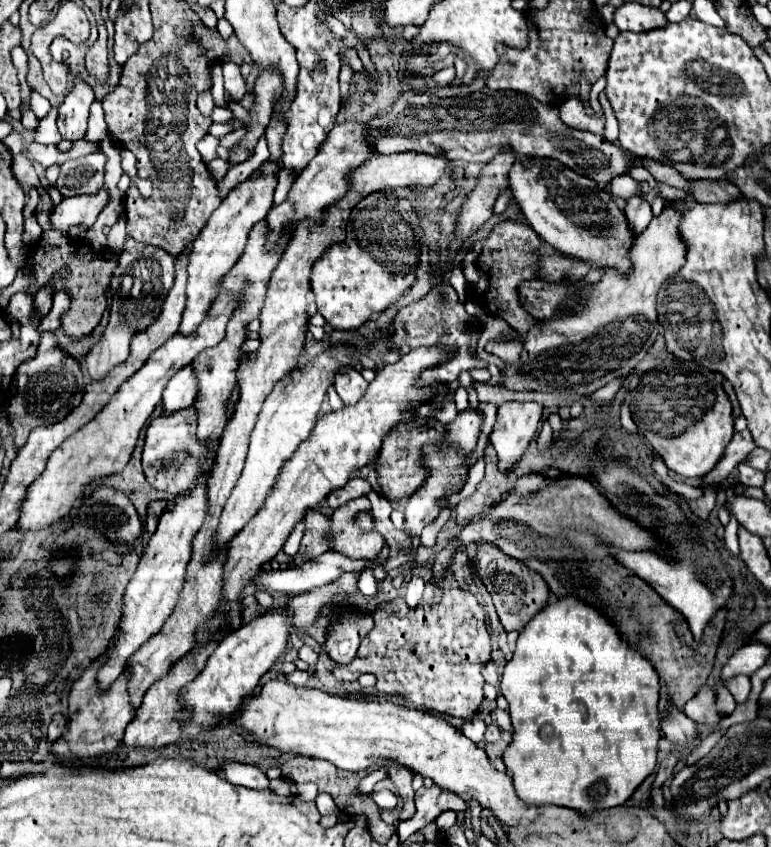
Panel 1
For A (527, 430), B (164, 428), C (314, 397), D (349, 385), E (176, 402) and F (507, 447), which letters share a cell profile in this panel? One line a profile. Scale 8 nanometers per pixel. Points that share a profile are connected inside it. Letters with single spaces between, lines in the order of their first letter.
A F
B
C
D
E

